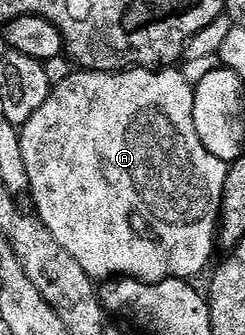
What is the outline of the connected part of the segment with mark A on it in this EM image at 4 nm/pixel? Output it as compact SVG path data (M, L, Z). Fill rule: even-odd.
M131 67L116 73L92 73L74 71L70 78L53 86L50 97L30 119L21 126L20 134L24 163L30 180L29 196L34 196L33 208L36 216L48 227L48 231L86 269L91 279L109 279L116 276L139 277L142 281L166 281L169 277L194 279L197 273L206 269L210 256L216 253L218 212L222 206L222 192L228 165L212 155L196 131L193 119L195 86L186 80L184 74L174 67L144 69Z

